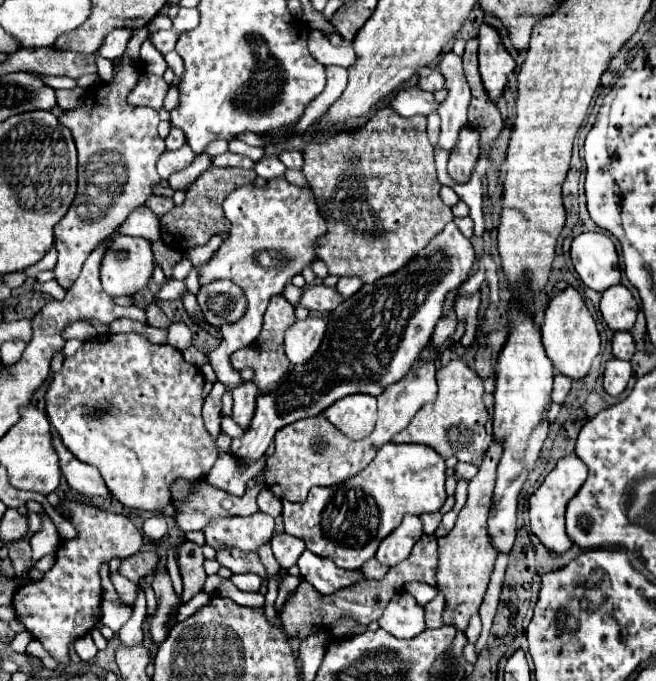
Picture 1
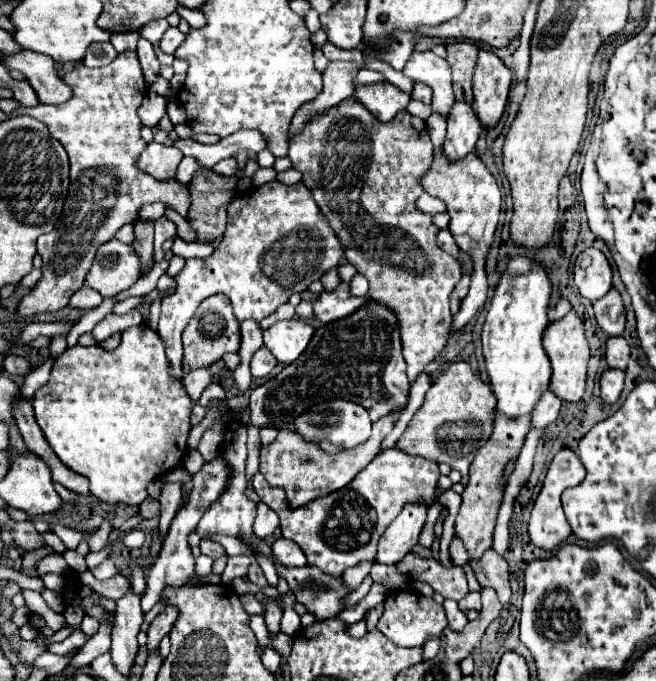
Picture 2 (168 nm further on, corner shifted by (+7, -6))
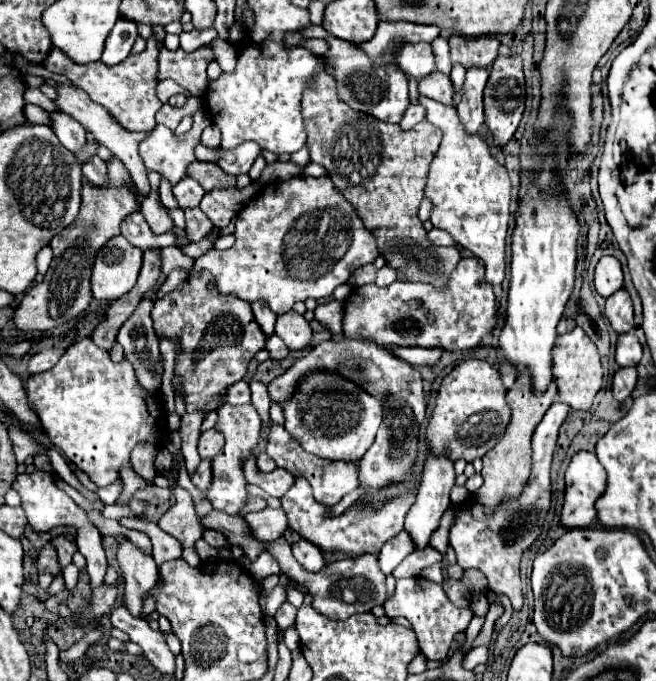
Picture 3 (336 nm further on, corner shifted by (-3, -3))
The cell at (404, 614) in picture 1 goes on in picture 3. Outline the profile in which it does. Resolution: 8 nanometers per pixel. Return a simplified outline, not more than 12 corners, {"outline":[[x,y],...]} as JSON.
{"outline":[[397,580],[389,618],[407,618],[421,654],[445,660],[475,616],[441,584]]}

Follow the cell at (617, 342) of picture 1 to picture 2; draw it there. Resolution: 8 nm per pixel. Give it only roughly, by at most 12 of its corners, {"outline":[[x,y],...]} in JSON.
{"outline":[[609,337],[605,359],[609,367],[625,369],[629,343]]}

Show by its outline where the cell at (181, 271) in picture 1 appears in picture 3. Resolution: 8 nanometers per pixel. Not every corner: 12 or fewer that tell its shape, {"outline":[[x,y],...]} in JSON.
{"outline":[[133,212],[121,224],[121,234],[137,248],[176,246],[169,230],[151,232],[145,216]]}

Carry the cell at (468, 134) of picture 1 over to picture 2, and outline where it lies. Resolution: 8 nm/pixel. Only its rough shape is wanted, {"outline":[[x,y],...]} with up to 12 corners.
{"outline":[[467,103],[447,117],[447,159],[473,153],[483,127]]}

